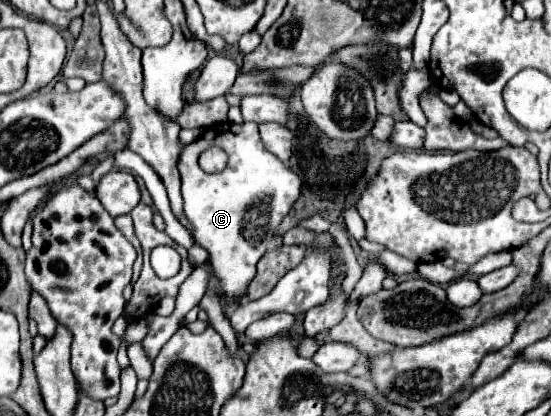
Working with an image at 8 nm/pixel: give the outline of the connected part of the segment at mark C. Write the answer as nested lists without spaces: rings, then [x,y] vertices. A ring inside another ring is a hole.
[[[222,122],[206,128],[196,142],[184,148],[178,166],[182,174],[184,214],[194,228],[196,242],[210,252],[226,304],[236,306],[246,296],[248,284],[256,276],[256,264],[270,248],[282,218],[296,202],[300,178],[264,148],[258,124],[254,122]],[[210,146],[220,146],[228,154],[228,166],[222,172],[206,174],[198,166],[198,156]]]

